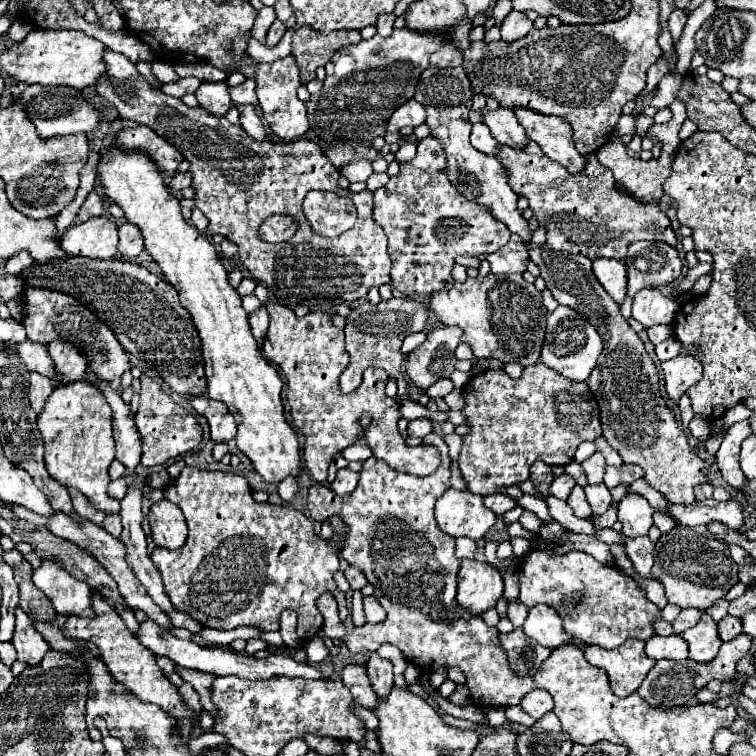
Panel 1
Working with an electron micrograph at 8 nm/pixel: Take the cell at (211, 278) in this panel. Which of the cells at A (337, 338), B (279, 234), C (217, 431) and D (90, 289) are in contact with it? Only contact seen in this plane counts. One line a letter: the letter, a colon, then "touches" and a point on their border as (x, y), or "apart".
A: touches (270, 363)
B: apart
C: touches (227, 409)
D: touches (195, 327)

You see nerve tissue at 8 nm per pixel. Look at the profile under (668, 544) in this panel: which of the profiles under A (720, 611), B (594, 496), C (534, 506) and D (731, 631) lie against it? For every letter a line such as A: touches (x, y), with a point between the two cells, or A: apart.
A: touches (715, 602)
B: apart
C: apart
D: apart

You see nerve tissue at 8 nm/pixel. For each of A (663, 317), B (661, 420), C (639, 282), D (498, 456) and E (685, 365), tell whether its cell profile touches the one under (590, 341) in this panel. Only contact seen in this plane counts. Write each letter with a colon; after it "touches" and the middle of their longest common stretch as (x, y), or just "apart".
A: apart
B: touches (595, 329)
C: apart
D: touches (560, 373)
E: apart

